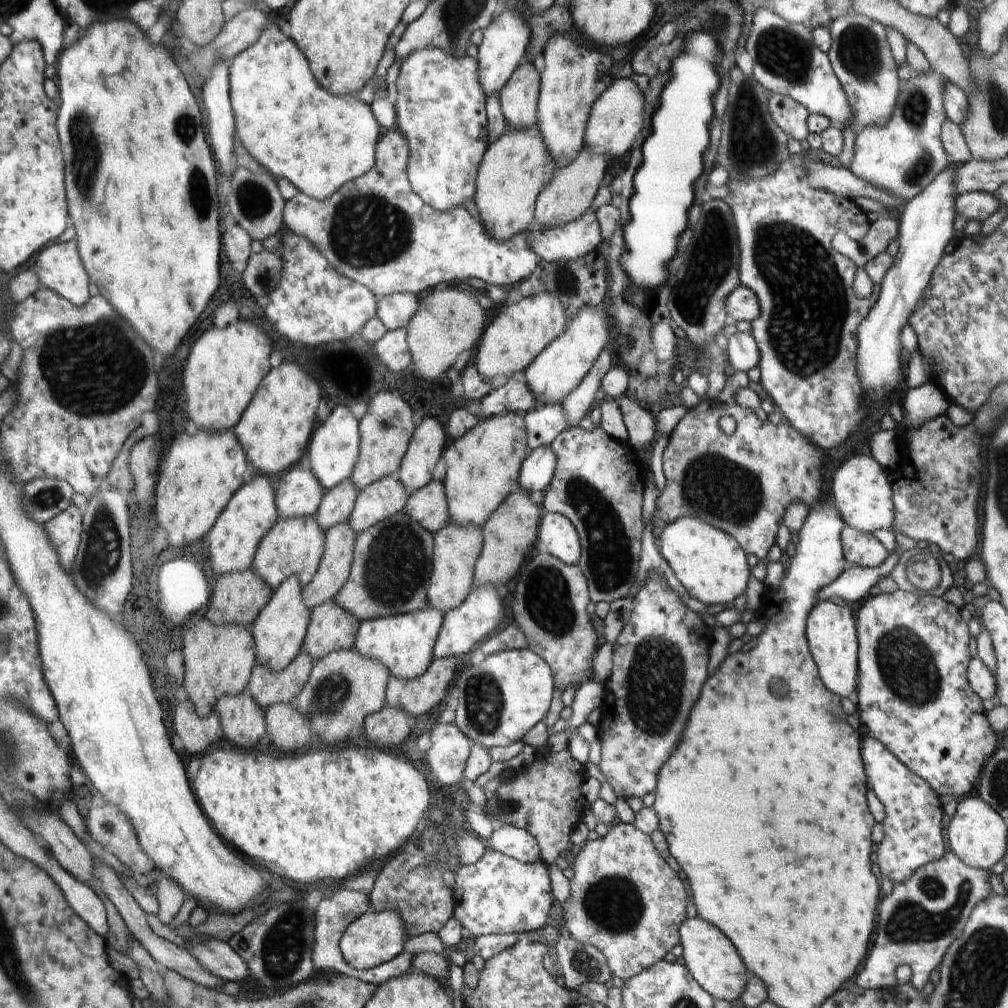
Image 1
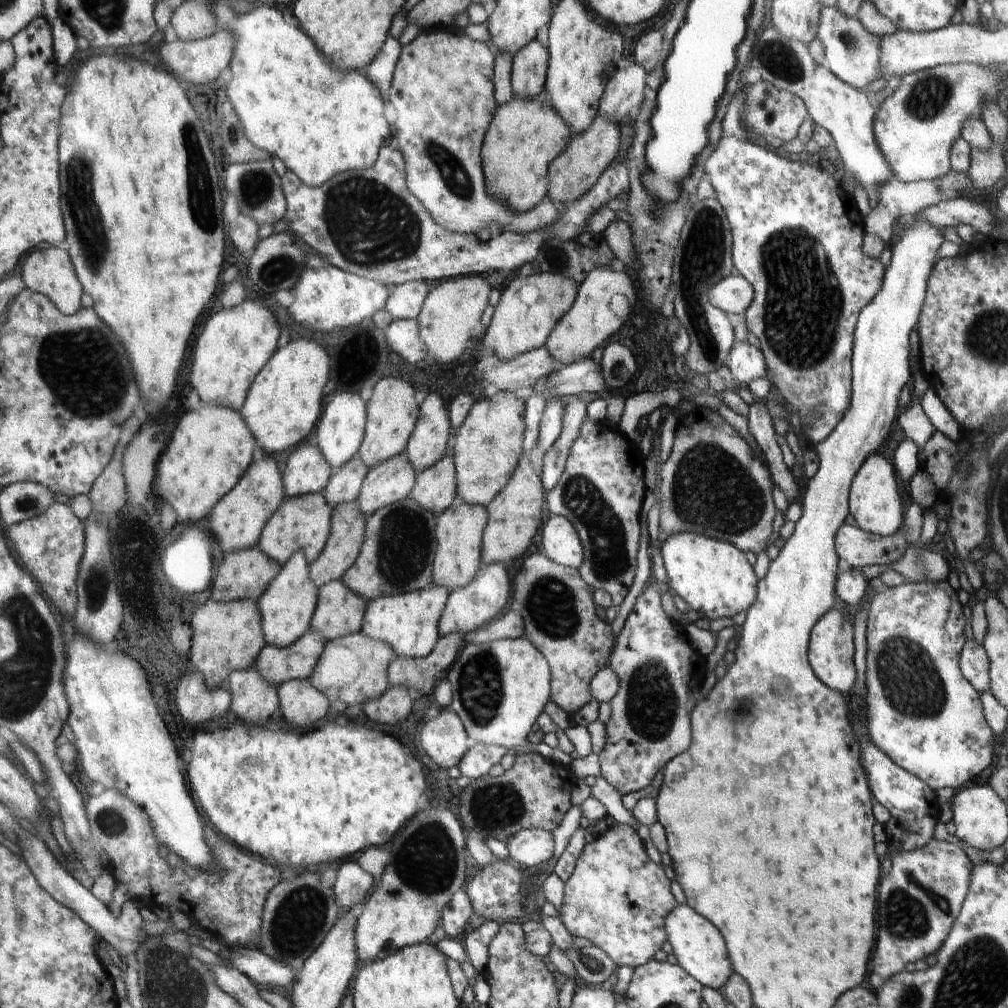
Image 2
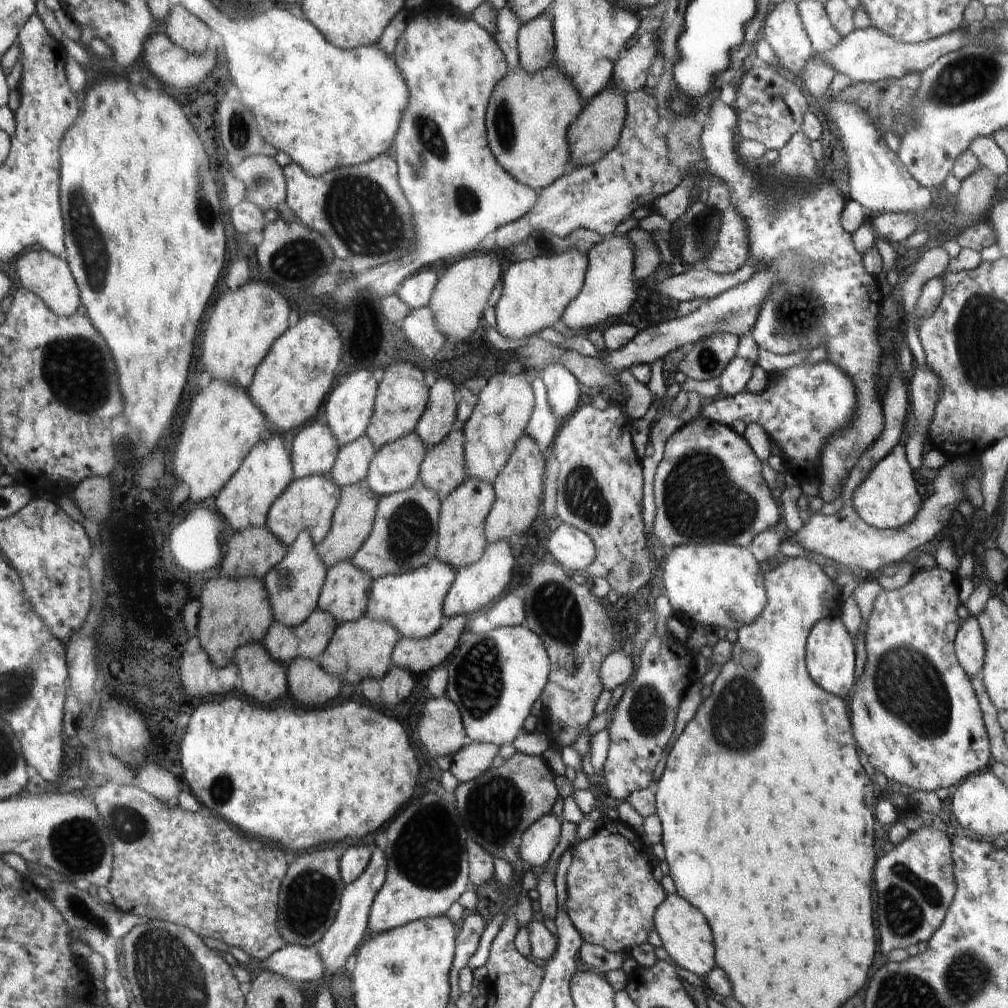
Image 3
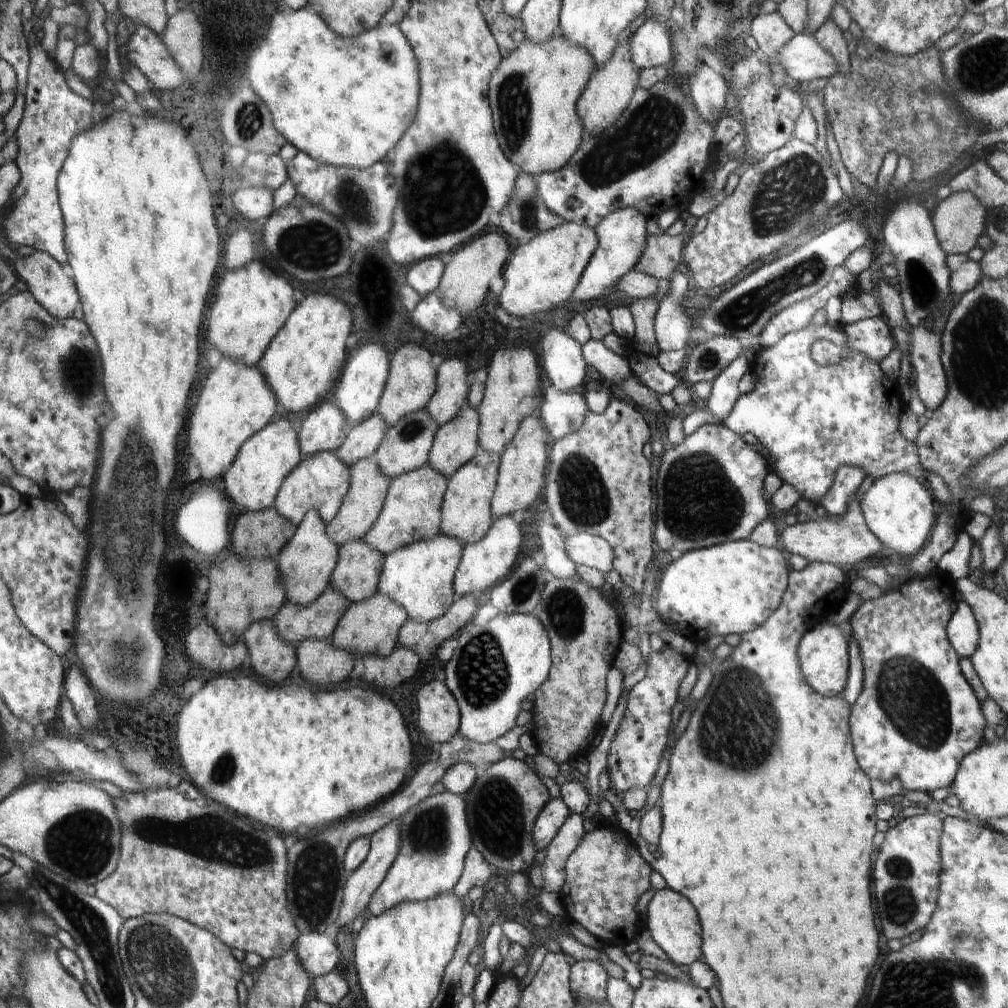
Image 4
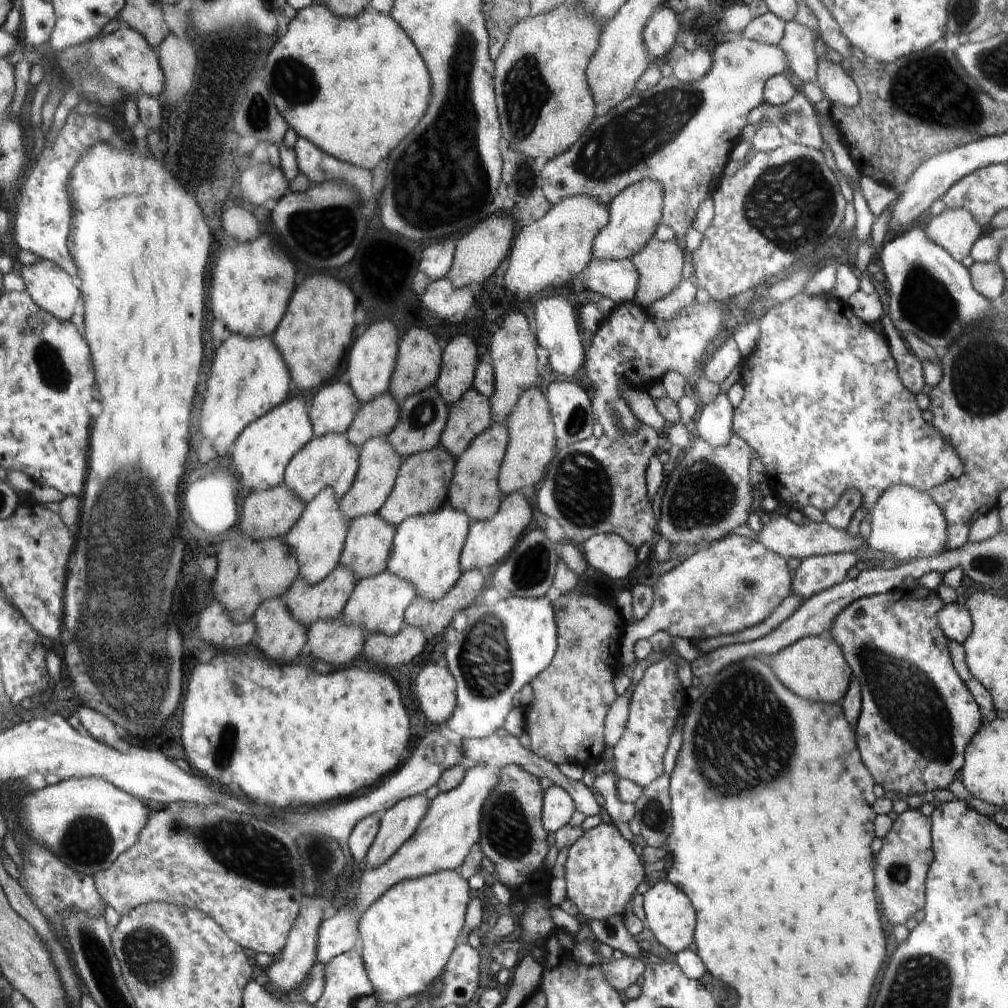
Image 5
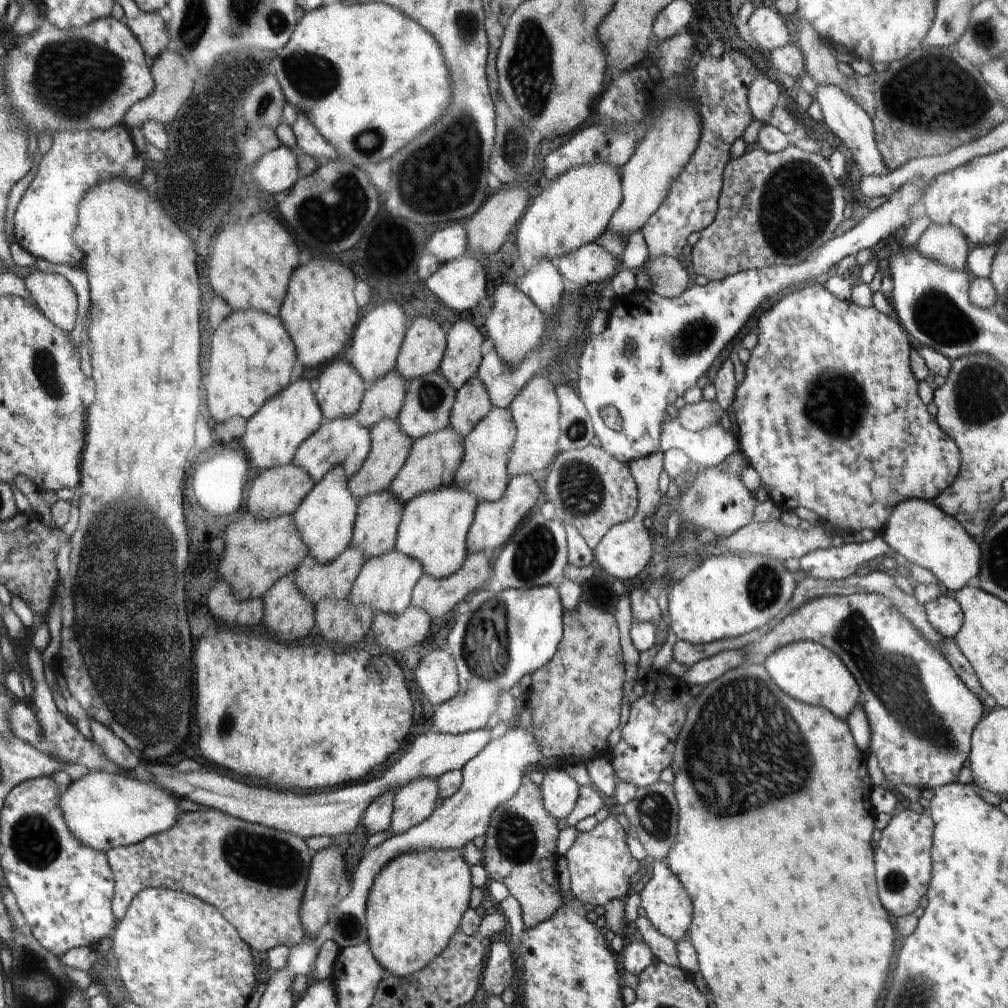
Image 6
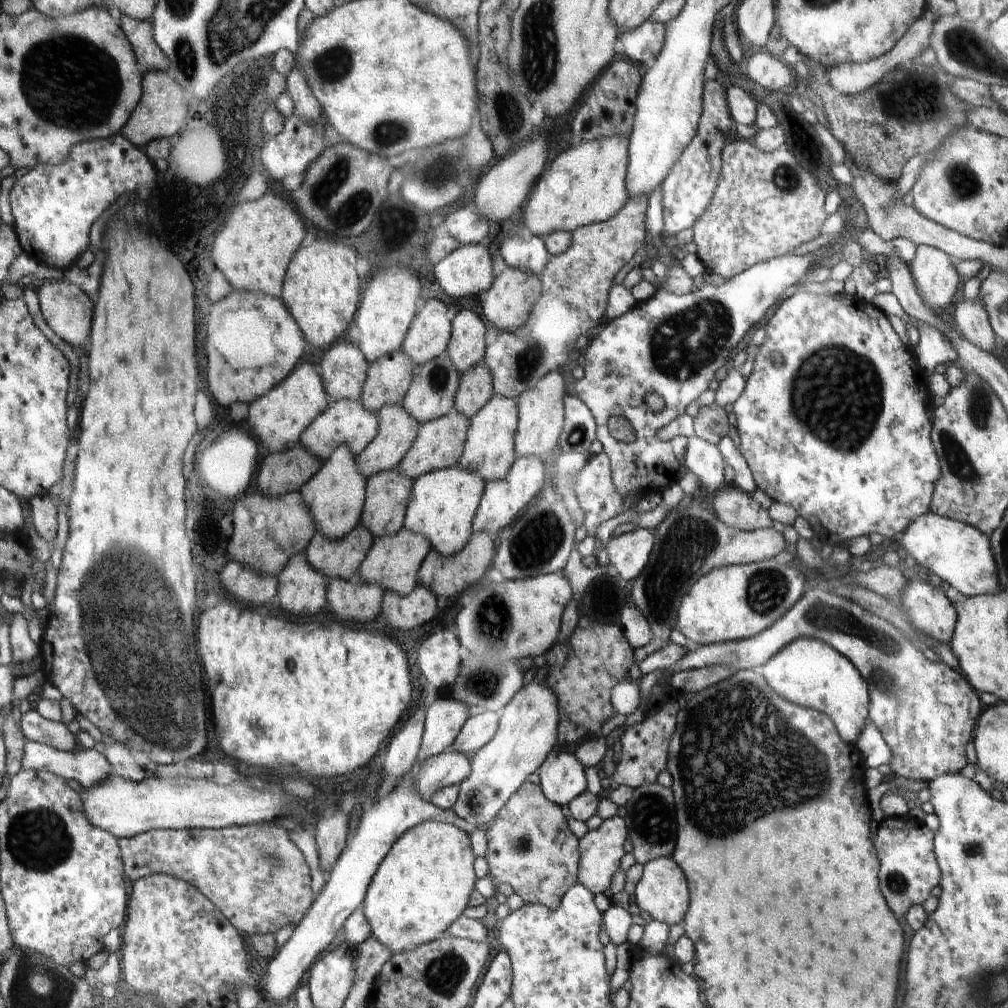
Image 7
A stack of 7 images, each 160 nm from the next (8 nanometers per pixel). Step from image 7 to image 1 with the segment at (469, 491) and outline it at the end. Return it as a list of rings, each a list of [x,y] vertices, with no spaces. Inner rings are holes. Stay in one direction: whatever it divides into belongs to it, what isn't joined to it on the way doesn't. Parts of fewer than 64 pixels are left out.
[[[434,606],[408,614],[364,620],[360,623],[353,646],[364,658],[382,662],[382,666],[388,670],[392,678],[414,680],[422,676],[430,666],[433,660],[432,652],[443,622],[442,612]]]

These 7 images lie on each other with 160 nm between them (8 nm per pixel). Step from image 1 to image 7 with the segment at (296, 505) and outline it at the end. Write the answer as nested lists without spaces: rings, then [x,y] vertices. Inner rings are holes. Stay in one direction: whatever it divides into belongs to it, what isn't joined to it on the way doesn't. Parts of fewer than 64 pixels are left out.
[[[337,340],[326,350],[321,370],[326,392],[331,401],[358,401],[367,377],[369,362],[356,343]]]

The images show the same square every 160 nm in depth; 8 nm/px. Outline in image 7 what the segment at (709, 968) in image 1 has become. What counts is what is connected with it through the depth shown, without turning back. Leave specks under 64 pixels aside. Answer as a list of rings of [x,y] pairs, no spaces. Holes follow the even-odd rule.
[[[660,857],[644,864],[643,874],[634,892],[635,901],[654,921],[669,927],[682,923],[689,909],[689,888],[682,869],[672,858]]]

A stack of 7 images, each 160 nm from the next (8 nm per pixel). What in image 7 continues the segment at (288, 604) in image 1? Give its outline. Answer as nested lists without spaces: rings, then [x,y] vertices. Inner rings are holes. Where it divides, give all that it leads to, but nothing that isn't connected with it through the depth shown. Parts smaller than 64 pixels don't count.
[[[338,445],[336,452],[321,469],[299,490],[304,504],[309,508],[316,532],[327,539],[343,539],[357,527],[364,508],[367,479],[358,470],[355,456],[346,445]]]

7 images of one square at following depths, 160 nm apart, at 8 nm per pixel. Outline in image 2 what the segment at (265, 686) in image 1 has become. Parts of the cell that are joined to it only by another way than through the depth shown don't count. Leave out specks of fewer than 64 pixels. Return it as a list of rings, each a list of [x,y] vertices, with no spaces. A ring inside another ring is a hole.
[[[310,628],[294,645],[276,648],[266,644],[255,661],[255,667],[265,676],[266,682],[280,687],[288,680],[310,678],[324,653],[326,638]]]

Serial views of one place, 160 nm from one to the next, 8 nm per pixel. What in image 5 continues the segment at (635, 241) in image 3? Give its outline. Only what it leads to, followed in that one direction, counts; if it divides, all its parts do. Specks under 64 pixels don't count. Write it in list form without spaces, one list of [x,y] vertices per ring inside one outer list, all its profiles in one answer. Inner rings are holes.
[[[650,239],[646,246],[632,256],[639,281],[635,302],[648,309],[657,300],[666,298],[684,279],[682,276],[683,246],[674,239]]]

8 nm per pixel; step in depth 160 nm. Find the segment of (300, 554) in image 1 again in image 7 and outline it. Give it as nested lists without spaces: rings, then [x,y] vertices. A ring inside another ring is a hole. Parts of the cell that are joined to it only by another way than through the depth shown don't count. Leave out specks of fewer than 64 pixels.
[[[338,399],[331,401],[325,412],[301,434],[300,446],[312,452],[324,463],[336,452],[338,445],[346,445],[354,456],[359,455],[378,434],[378,429],[378,417],[373,412],[366,410],[360,400]]]

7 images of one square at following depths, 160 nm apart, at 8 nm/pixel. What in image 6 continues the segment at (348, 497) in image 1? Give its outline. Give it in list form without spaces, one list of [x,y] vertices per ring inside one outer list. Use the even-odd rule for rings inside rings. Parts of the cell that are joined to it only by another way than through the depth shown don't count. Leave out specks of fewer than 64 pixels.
[[[396,370],[366,388],[362,404],[353,419],[365,429],[372,429],[382,419],[396,420],[406,396],[406,379]]]

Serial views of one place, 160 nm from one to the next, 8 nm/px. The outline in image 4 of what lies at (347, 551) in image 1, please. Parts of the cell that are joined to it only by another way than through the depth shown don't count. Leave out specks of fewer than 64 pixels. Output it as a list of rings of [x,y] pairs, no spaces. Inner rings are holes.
[[[360,459],[349,468],[350,486],[338,514],[326,526],[326,532],[338,548],[344,543],[358,541],[370,530],[370,527],[376,522],[381,508],[386,501],[387,492],[392,479],[389,479],[374,460]]]

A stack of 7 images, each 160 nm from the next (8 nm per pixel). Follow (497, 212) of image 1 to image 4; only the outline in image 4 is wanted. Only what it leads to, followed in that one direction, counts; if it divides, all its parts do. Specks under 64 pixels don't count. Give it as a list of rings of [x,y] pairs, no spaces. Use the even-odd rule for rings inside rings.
[[[558,31],[543,43],[533,43],[525,38],[516,50],[503,57],[490,77],[488,96],[494,116],[497,143],[513,167],[524,170],[532,176],[539,176],[542,173],[560,170],[567,165],[584,138],[584,127],[576,105],[594,71],[595,64],[588,51],[570,44],[570,41]]]

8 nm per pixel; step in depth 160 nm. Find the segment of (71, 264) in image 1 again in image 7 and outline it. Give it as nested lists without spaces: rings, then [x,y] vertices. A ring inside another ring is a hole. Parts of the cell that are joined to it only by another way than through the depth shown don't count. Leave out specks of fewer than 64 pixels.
[[[66,278],[38,283],[35,289],[39,296],[43,317],[48,323],[48,326],[54,331],[54,334],[57,334],[62,340],[70,344],[75,351],[86,353],[86,348],[88,347],[82,347],[82,344],[84,344],[84,338],[86,338],[88,332],[90,332],[90,322],[92,322],[92,302],[90,302],[90,298],[88,298],[77,285],[70,284],[70,281]]]

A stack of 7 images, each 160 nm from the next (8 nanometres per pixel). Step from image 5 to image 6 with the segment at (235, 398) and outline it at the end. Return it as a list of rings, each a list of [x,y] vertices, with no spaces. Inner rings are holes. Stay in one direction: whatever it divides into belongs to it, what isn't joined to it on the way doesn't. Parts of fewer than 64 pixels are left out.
[[[254,310],[232,312],[230,318],[216,328],[210,350],[212,358],[208,358],[206,404],[216,424],[226,424],[236,416],[238,421],[241,418],[248,420],[266,401],[290,386],[297,354],[280,318]]]

